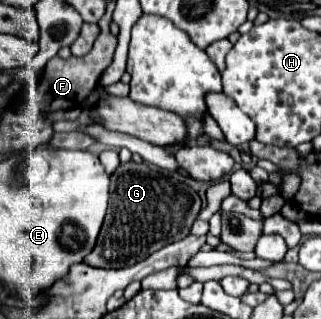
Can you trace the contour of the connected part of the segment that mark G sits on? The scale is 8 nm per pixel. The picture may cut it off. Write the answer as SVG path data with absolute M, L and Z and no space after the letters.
M130 160L126 164L120 164L110 176L108 212L106 212L98 242L96 242L94 250L86 256L86 264L96 266L96 268L124 268L124 266L138 264L140 260L154 254L158 248L186 238L192 228L192 222L198 218L198 214L200 214L200 196L188 184L160 174L156 168L152 168L146 162L136 164Z

